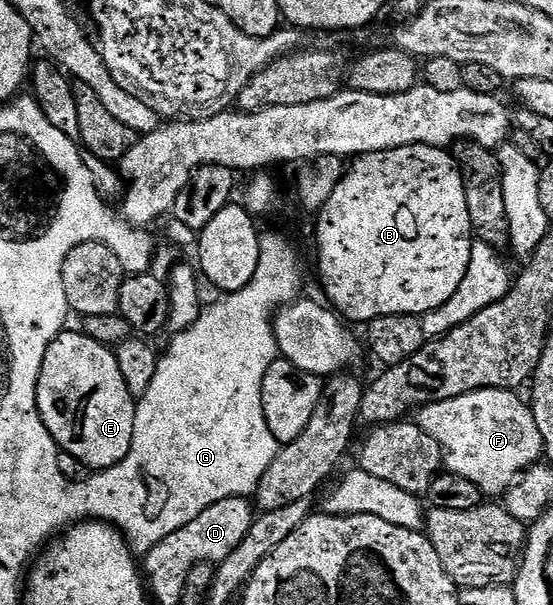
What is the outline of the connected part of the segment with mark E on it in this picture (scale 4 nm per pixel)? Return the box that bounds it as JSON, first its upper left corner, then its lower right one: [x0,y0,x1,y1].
[37,330,136,468]

